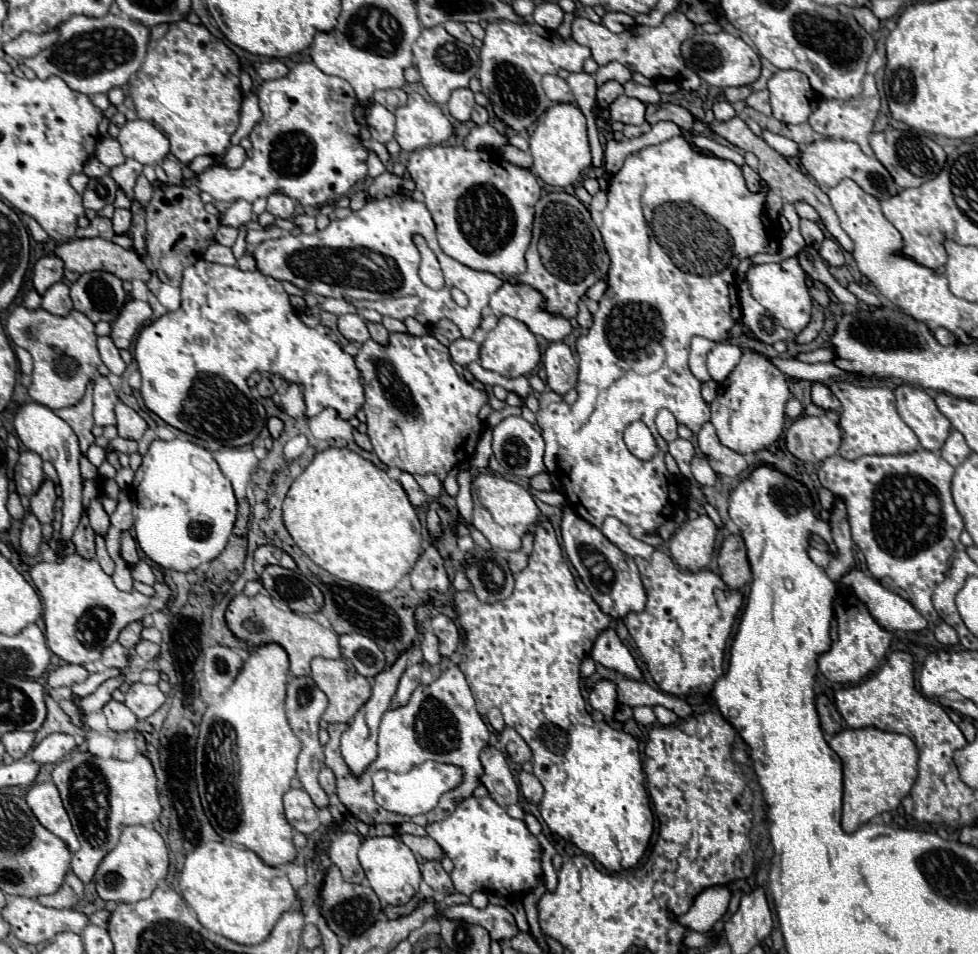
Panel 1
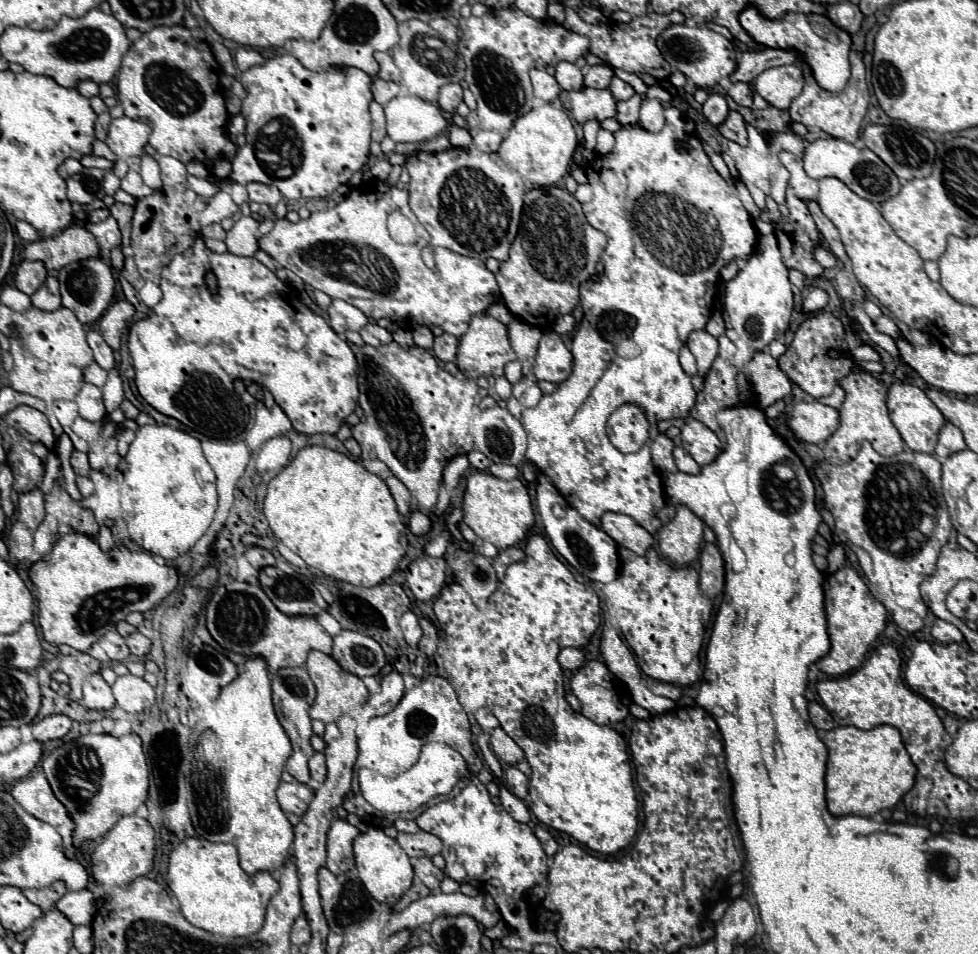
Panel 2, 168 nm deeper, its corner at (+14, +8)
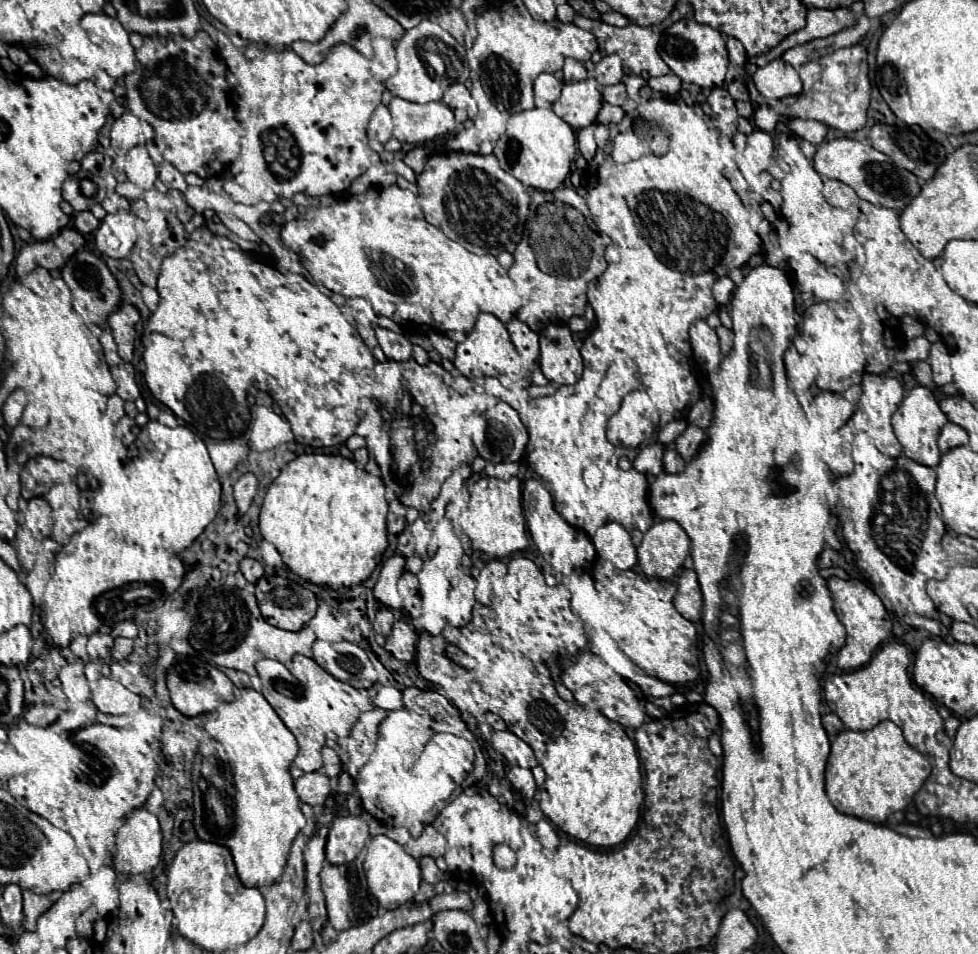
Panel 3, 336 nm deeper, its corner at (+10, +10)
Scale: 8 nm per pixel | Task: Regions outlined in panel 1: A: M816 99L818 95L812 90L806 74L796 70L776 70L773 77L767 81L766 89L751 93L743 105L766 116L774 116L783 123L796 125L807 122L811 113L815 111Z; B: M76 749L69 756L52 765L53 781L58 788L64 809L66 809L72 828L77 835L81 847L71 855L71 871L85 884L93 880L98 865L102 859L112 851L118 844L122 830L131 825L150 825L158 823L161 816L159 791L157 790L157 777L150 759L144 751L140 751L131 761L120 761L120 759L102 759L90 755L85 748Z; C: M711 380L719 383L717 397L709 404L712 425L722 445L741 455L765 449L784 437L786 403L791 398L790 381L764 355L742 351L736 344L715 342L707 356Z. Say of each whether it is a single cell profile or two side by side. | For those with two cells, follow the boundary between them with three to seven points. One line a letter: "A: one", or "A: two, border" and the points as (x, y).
A: two, border (766, 89), (769, 102), (771, 115)
B: one
C: two, border (743, 351), (737, 363), (719, 384)

